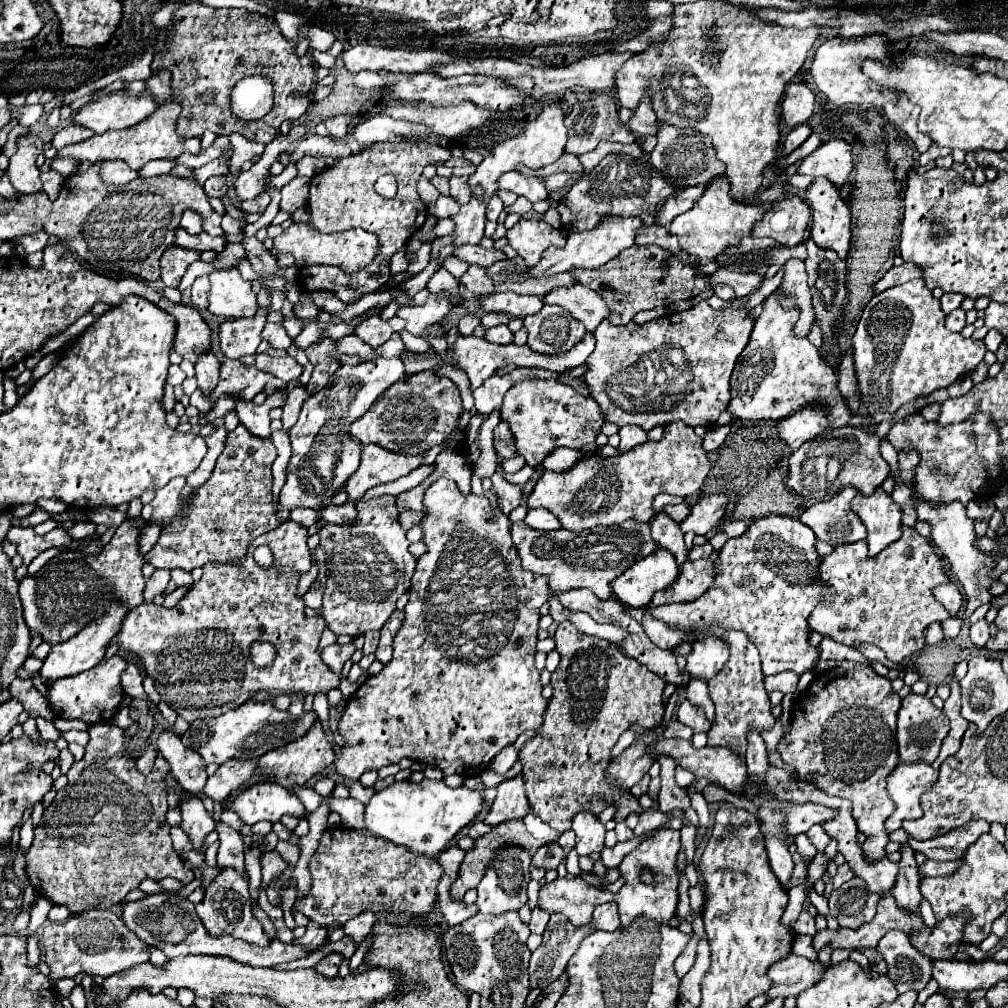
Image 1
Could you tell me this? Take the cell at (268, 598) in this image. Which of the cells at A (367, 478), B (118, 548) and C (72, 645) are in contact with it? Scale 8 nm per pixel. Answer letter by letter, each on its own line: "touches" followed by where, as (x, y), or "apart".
A: apart
B: touches (137, 606)
C: touches (120, 627)

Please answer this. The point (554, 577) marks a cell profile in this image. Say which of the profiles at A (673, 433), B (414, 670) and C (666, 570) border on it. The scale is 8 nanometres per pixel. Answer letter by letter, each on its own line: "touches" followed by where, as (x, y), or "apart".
A: touches (604, 525)
B: touches (520, 561)
C: touches (626, 569)

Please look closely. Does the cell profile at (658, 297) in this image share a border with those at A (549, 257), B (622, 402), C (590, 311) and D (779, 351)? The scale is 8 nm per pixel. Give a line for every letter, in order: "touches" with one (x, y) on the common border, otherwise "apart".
A: touches (602, 265)
B: touches (619, 324)
C: touches (599, 295)
D: apart

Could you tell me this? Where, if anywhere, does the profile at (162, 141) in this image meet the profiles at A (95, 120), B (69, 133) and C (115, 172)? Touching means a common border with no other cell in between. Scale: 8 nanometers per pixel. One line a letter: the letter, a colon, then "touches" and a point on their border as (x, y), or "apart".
A: touches (131, 126)
B: touches (77, 142)
C: touches (123, 161)

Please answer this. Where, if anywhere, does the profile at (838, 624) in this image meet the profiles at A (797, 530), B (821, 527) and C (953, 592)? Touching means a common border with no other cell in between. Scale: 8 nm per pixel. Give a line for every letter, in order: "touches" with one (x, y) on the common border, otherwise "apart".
A: touches (820, 594)
B: touches (849, 542)
C: touches (939, 601)

